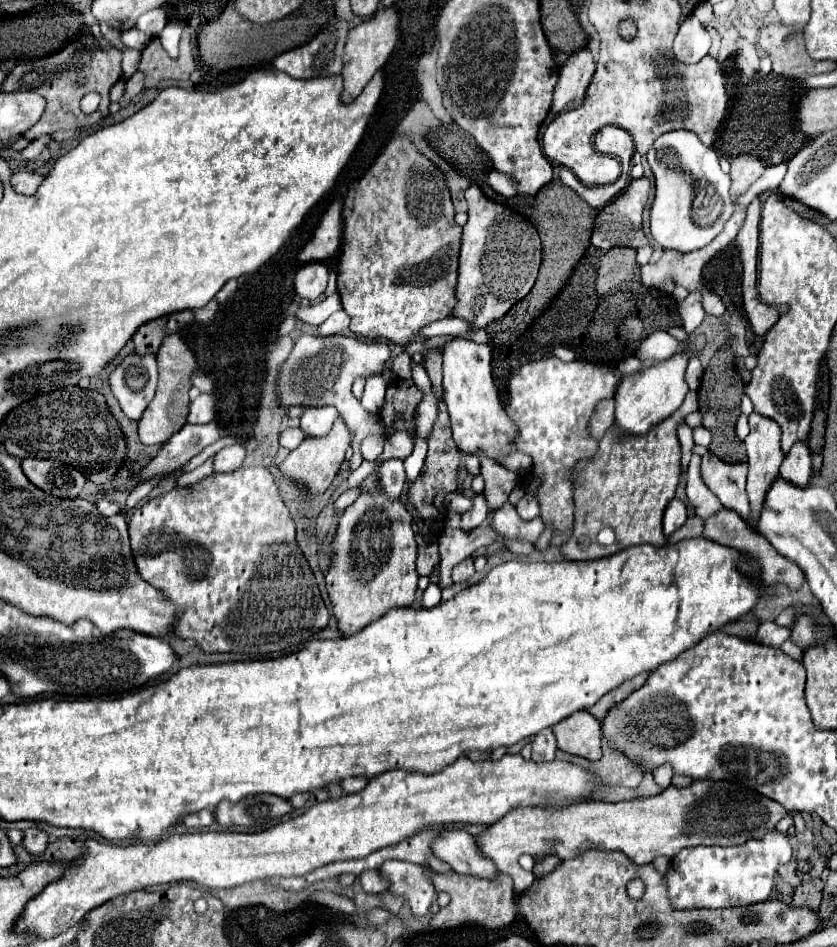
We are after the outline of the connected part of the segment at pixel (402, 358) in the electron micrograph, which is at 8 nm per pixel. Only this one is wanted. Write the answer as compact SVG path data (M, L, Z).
M406 350L402 351L393 361L391 369L398 378L410 379L412 378L411 361Z

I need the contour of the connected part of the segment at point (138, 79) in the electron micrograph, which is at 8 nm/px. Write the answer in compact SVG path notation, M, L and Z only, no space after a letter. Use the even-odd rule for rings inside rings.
M136 71L128 81L126 81L126 99L134 99L142 89L144 89L144 77L146 73L142 71Z

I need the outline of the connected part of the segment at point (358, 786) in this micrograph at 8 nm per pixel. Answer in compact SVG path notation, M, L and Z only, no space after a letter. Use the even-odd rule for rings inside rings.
M352 777L341 781L340 785L343 795L353 794L361 791L368 783L369 779L363 777Z

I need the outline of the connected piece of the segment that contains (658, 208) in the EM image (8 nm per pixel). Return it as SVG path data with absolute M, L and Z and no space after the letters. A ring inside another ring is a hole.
M668 131L656 139L648 151L648 163L656 177L656 197L650 213L650 231L658 245L664 249L676 249L690 253L706 247L722 229L726 219L734 215L738 207L750 203L748 195L734 201L730 197L730 175L720 169L718 155L708 149L692 131ZM706 149L706 163L704 163ZM704 181L704 197L696 197L696 183Z

